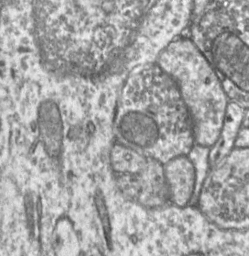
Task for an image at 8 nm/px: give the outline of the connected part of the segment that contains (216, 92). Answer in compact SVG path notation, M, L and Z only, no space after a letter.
M182 34L172 40L159 54L156 64L175 80L180 89L191 116L195 143L211 148L221 134L229 100L209 62L190 36Z

